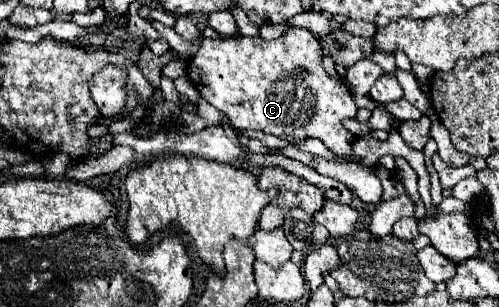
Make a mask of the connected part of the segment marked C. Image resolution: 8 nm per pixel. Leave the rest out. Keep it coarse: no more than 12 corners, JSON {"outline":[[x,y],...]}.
{"outline":[[290,29],[204,39],[188,77],[236,129],[340,161],[350,89]]}

